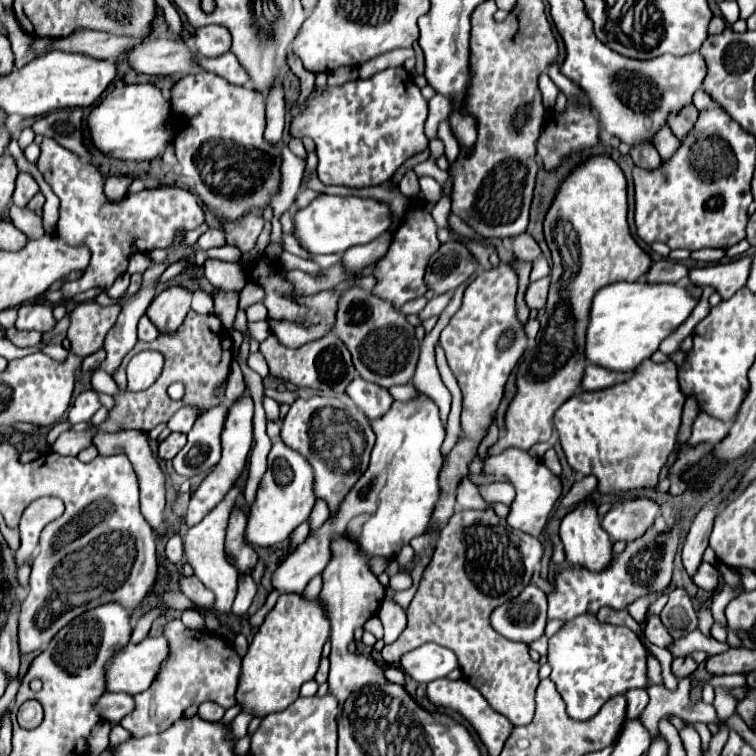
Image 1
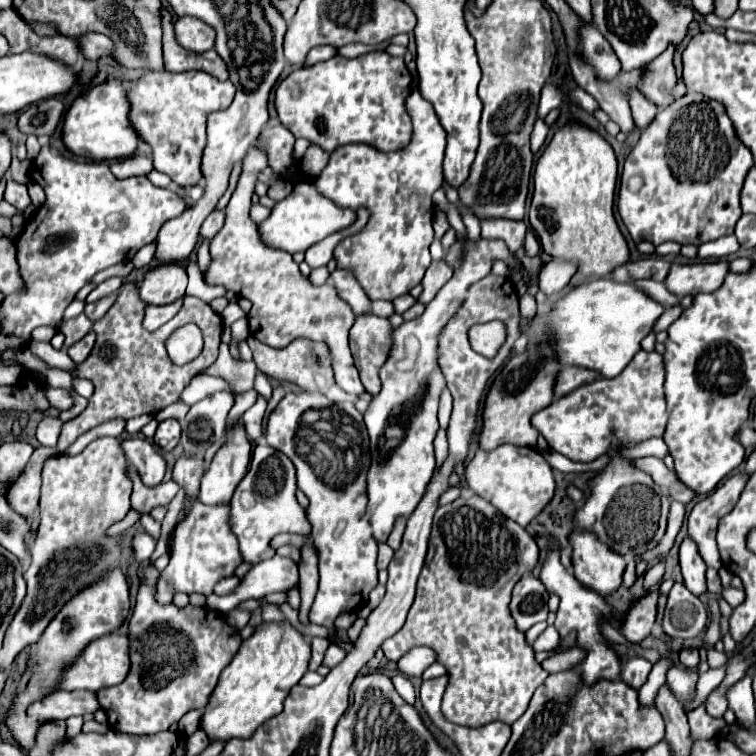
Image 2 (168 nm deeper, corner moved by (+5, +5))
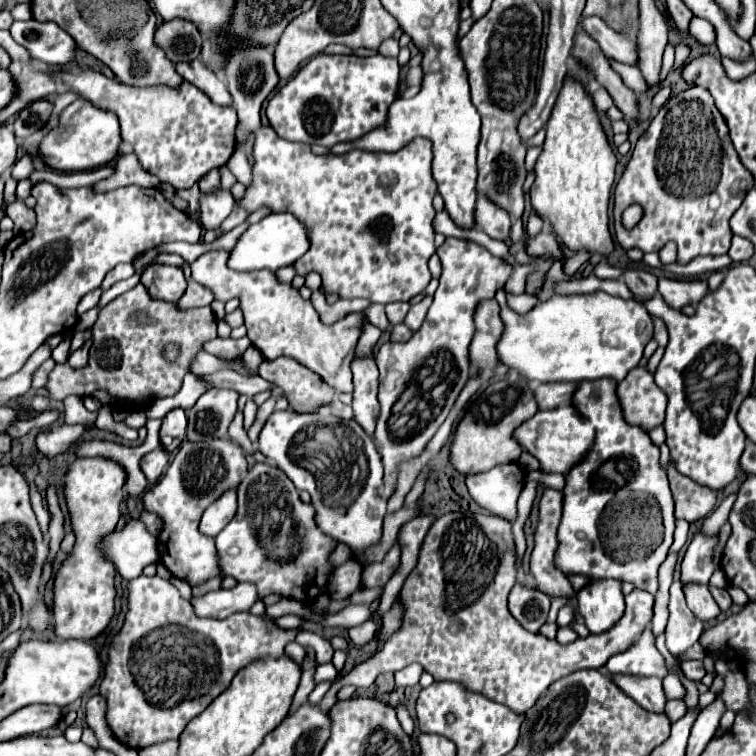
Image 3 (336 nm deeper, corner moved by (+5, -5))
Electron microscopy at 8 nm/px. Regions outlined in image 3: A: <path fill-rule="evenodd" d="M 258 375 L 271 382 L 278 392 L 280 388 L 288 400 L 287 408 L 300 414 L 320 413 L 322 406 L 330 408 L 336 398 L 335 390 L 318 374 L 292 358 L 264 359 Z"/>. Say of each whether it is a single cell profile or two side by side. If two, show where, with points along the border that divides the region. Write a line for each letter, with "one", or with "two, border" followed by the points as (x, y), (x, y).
A: one

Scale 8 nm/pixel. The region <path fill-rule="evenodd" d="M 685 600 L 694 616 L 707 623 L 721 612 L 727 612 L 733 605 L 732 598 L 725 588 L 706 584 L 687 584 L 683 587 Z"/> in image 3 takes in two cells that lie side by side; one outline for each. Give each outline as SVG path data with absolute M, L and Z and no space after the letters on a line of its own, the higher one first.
M687 584L683 587L685 600L694 616L707 623L714 620L723 610L715 604L714 597L710 593L709 585L706 584Z
M709 586L710 593L714 597L715 604L718 604L721 610L727 612L730 606L733 605L732 598L730 594L728 594L725 588L717 588L714 586Z

